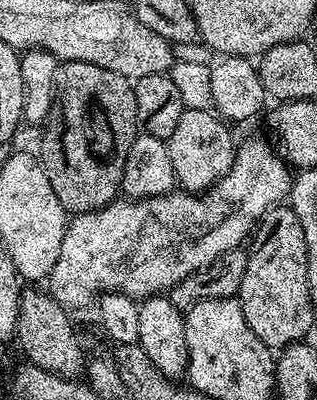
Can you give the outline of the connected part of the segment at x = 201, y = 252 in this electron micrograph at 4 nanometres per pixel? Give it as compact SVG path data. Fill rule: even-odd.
M247 140L244 144L242 141L229 174L221 177L202 195L172 190L166 196L150 196L144 200L116 198L104 208L72 215L67 222L65 238L61 238L57 266L53 266L49 277L52 298L68 310L83 308L104 292L120 292L142 302L148 296L170 293L181 278L208 268L221 254L240 247L244 243L242 240L246 241L254 233L259 219L271 207L282 205L291 190L292 169L282 155L268 144L263 140Z

